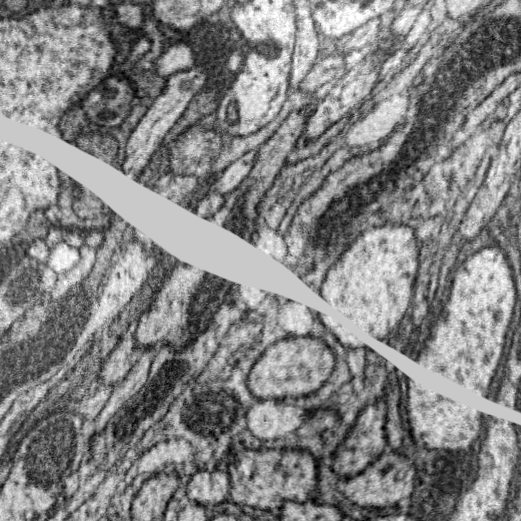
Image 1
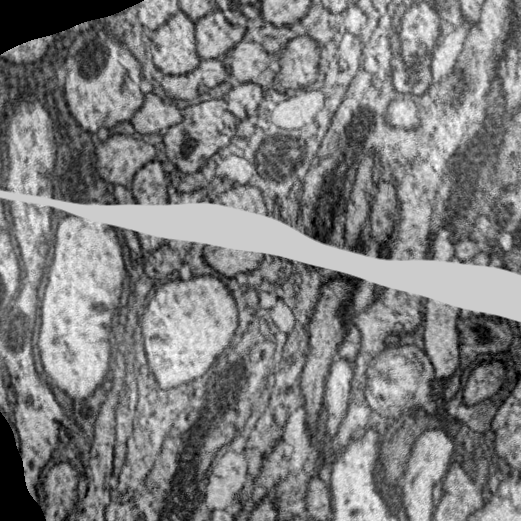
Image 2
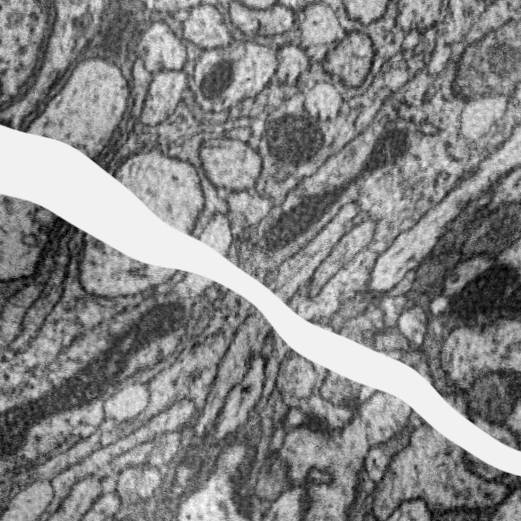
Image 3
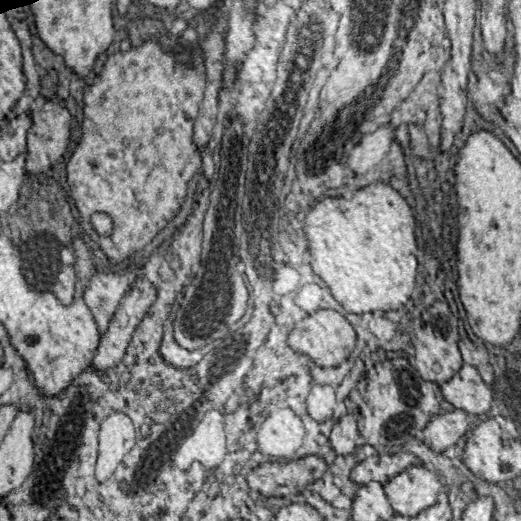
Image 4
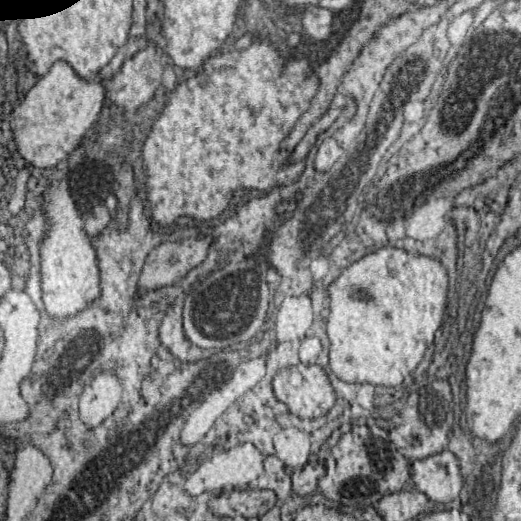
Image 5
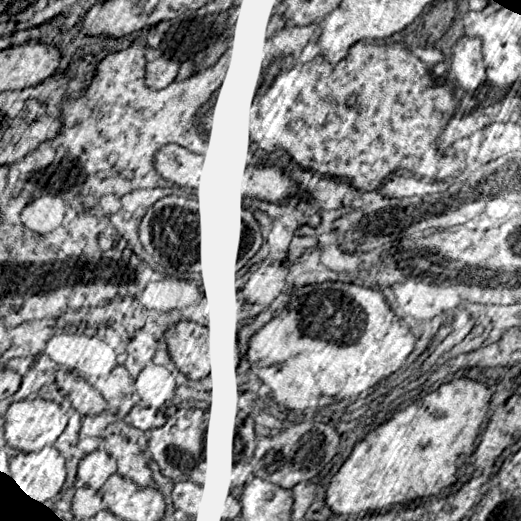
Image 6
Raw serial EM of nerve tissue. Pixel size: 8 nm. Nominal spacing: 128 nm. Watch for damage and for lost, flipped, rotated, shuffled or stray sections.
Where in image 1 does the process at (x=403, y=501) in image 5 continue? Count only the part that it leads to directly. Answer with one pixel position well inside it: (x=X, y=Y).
(x=302, y=517)

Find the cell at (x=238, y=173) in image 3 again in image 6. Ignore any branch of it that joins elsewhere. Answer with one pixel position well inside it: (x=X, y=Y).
(x=191, y=347)

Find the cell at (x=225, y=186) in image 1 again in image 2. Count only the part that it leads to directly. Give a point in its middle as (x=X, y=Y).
(x=338, y=386)

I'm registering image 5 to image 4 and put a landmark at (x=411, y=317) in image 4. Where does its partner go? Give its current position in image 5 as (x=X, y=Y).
(x=407, y=392)

